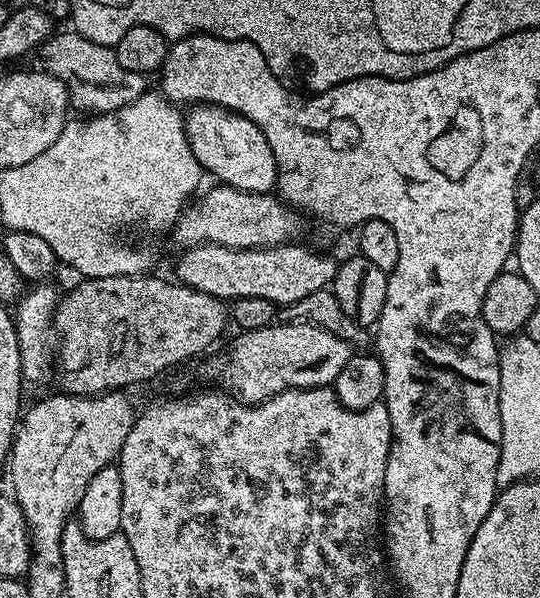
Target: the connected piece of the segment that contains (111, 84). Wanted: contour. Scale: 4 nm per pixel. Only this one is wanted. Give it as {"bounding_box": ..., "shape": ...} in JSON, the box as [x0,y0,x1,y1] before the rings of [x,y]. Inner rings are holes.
{"bounding_box":[38,33,146,115],"shape":[[[53,33],[43,45],[38,54],[44,57],[43,69],[68,89],[68,96],[73,107],[76,106],[85,115],[109,114],[142,96],[146,92],[145,75],[138,72],[126,72],[122,64],[118,64],[115,49],[102,44],[94,44],[94,40],[86,40],[81,34]]]}

